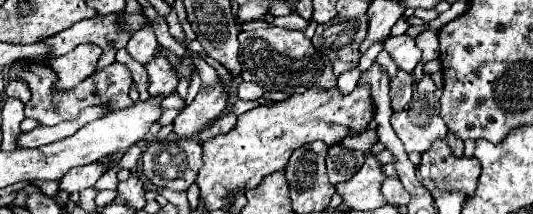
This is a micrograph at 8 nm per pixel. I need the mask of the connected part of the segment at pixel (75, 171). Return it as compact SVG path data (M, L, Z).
M94 162L94 164L86 164L80 168L72 168L64 174L64 178L60 178L60 190L66 190L68 194L72 192L82 192L84 188L90 188L96 184L96 180L108 170L106 164Z

